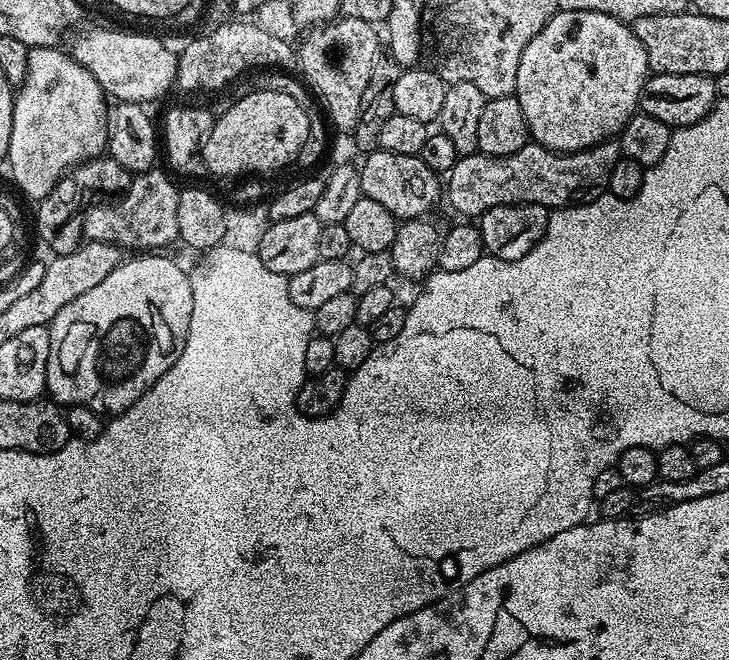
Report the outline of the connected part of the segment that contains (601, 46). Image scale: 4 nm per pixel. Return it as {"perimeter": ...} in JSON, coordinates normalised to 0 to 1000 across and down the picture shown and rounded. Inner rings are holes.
{"perimeter":[[[765,15],[713,77],[705,144],[711,161],[716,161],[726,208],[734,217],[760,230],[796,230],[841,211],[856,195],[856,186],[877,165],[878,138],[890,114],[886,76],[881,76],[881,64],[875,64],[863,38],[837,27],[837,21]]]}

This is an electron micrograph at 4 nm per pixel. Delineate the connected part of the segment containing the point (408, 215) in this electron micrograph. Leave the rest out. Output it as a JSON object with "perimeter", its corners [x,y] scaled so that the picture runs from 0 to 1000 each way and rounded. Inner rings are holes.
{"perimeter":[[[525,227],[503,232],[492,250],[495,288],[498,295],[513,300],[523,312],[529,312],[535,324],[540,324],[545,335],[575,333],[586,329],[587,321],[602,303],[606,303],[606,279],[601,274],[599,262],[579,245],[575,235],[558,236],[540,233]],[[499,245],[499,250],[497,247]]]}

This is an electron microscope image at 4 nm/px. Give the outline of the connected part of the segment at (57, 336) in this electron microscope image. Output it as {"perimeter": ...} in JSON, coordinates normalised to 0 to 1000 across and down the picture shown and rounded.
{"perimeter":[[[192,385],[188,388],[192,388],[188,394],[171,392],[155,412],[145,415],[145,423],[134,433],[129,433],[129,439],[118,439],[118,445],[102,452],[102,458],[85,464],[85,470],[80,470],[80,476],[71,483],[66,497],[69,542],[63,561],[63,594],[75,611],[84,615],[111,612],[139,627],[163,627],[173,623],[184,609],[189,609],[189,603],[195,603],[195,597],[200,597],[200,591],[206,591],[206,585],[211,585],[211,579],[217,579],[217,573],[222,573],[222,567],[228,567],[228,561],[233,561],[233,555],[239,555],[239,548],[244,548],[261,500],[263,427],[259,414],[257,411],[252,414],[239,395],[229,394],[225,385]]]}

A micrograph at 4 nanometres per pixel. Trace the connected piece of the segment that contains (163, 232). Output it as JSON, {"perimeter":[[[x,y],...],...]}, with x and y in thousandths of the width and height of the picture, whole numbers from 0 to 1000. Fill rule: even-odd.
{"perimeter":[[[219,259],[191,262],[176,283],[176,289],[158,306],[137,306],[119,317],[112,327],[114,362],[151,367],[166,379],[225,379],[229,370],[240,371],[244,364],[247,285],[235,273],[237,268],[229,259]]]}

